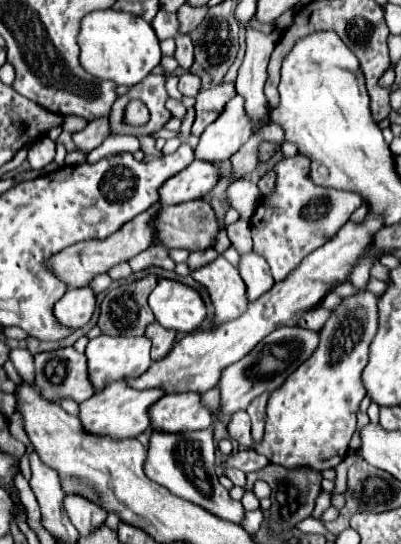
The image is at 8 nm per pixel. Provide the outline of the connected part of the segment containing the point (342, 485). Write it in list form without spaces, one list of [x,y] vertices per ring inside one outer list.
[[[341,463],[335,467],[336,478],[333,493],[343,494],[347,489],[347,471],[349,467],[341,467]]]

